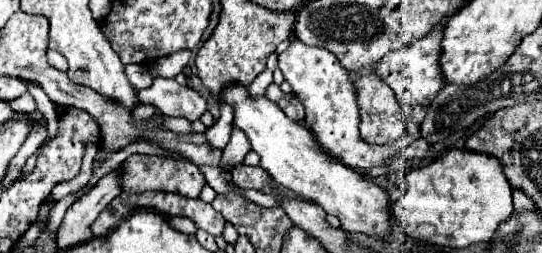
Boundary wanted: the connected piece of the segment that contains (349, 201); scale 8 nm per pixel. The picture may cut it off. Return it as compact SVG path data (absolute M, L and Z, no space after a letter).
M229 84L221 90L217 104L229 104L233 108L233 126L245 132L251 150L261 158L259 166L267 170L275 182L303 198L311 198L327 214L337 216L341 228L347 232L363 232L367 236L383 236L389 232L387 192L381 186L367 182L357 170L323 154L313 134L299 122L287 118L275 102L265 96L251 96L243 84Z

